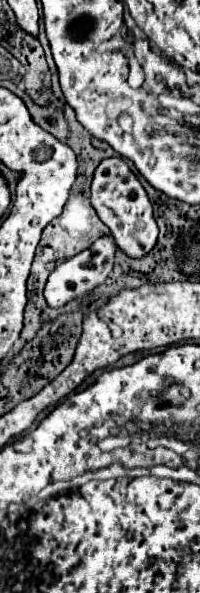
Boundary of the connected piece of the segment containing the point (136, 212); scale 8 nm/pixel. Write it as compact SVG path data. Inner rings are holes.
M106 158L98 164L92 178L92 206L98 218L110 228L110 234L116 240L116 246L122 248L128 256L140 258L148 254L158 238L158 226L152 216L152 204L146 196L144 186L138 182L134 172L122 158Z

